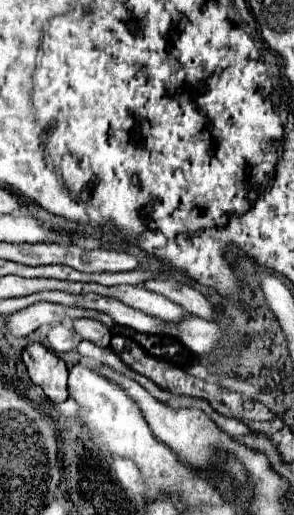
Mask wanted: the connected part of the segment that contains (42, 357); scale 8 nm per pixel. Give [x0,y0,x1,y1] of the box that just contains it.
[21,342,68,404]

